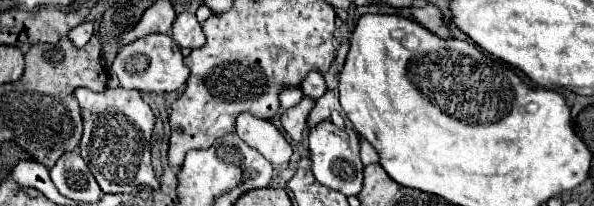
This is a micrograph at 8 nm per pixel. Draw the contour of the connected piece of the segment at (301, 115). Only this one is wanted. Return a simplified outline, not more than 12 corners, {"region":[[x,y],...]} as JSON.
{"region":[[302,98],[300,106],[280,118],[284,134],[300,144],[314,102]]}

